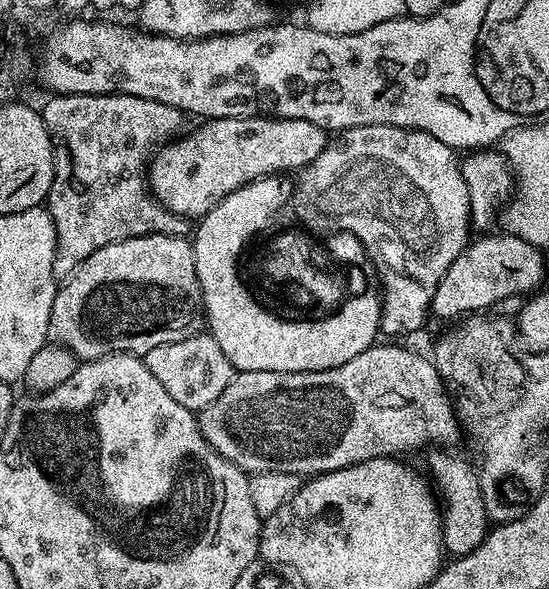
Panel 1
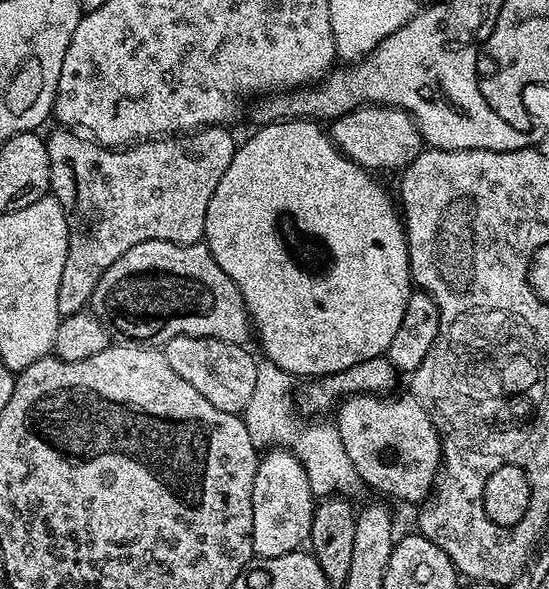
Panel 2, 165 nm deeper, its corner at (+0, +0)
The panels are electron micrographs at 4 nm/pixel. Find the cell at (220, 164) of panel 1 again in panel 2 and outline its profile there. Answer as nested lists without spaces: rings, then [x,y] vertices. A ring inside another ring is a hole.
[[[365,104],[337,116],[326,128],[328,137],[332,139],[338,151],[350,157],[356,164],[369,170],[376,168],[396,168],[403,170],[425,147],[424,139],[409,112],[400,108],[389,108],[386,104]]]

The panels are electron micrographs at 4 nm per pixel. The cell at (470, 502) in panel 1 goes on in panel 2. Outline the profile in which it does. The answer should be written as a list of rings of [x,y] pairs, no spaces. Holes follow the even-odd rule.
[[[357,394],[342,400],[334,412],[334,423],[342,438],[342,446],[346,446],[346,454],[350,462],[354,462],[354,470],[369,488],[377,488],[388,496],[397,496],[413,506],[427,501],[433,495],[442,467],[440,455],[440,433],[437,432],[430,414],[418,402],[415,396],[405,394]]]

